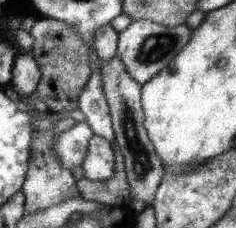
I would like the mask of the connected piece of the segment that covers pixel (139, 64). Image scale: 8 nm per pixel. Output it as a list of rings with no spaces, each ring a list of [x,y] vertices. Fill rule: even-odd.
[[[133,20],[119,33],[118,57],[120,57],[126,73],[138,84],[143,85],[161,73],[181,53],[192,33],[193,29],[186,24],[167,27],[150,20]]]

